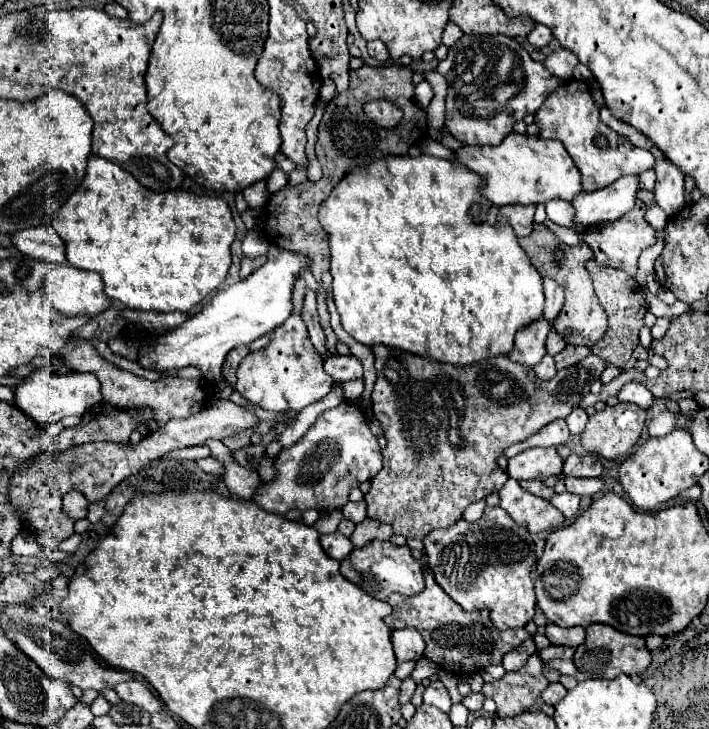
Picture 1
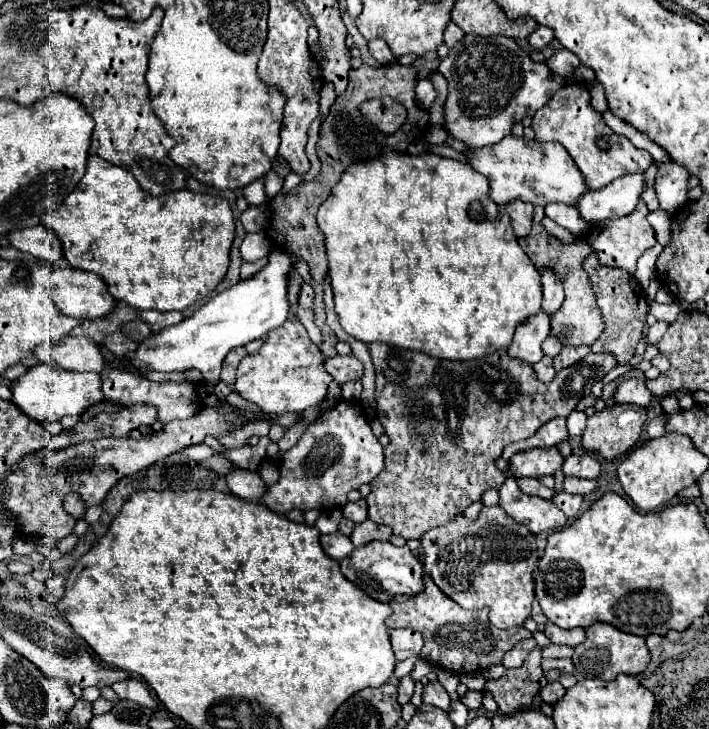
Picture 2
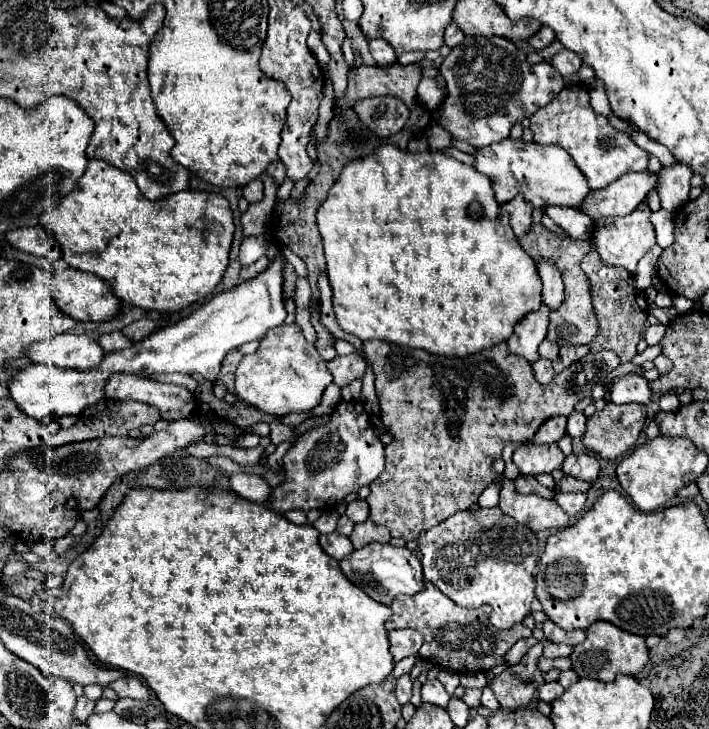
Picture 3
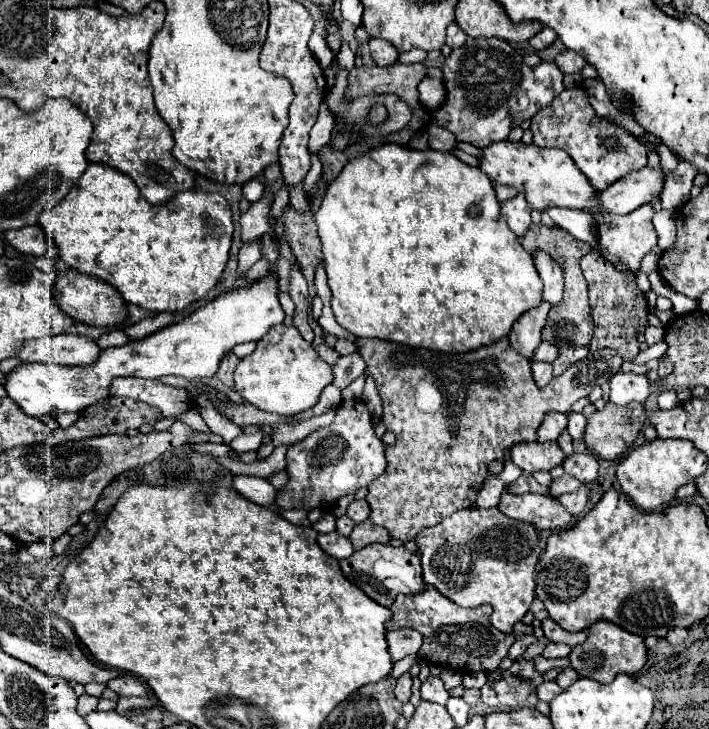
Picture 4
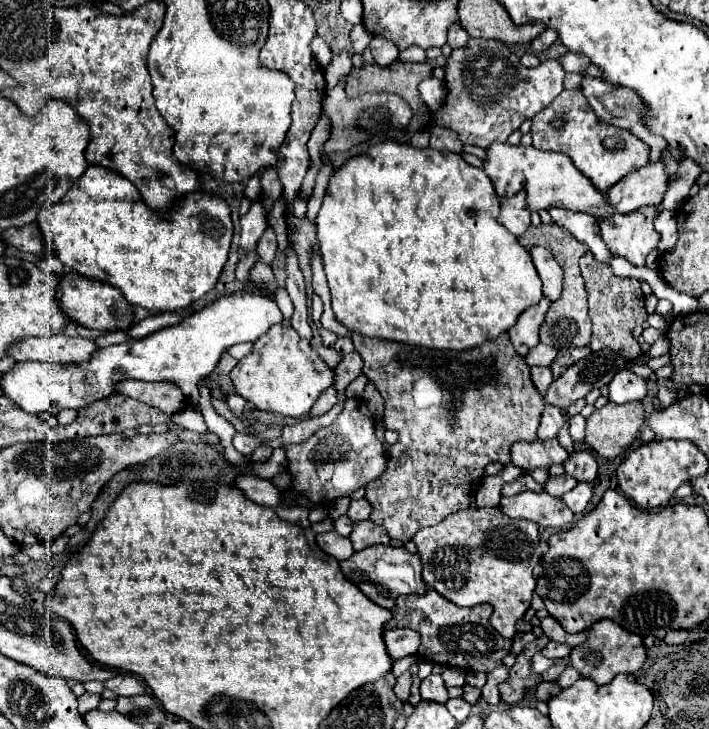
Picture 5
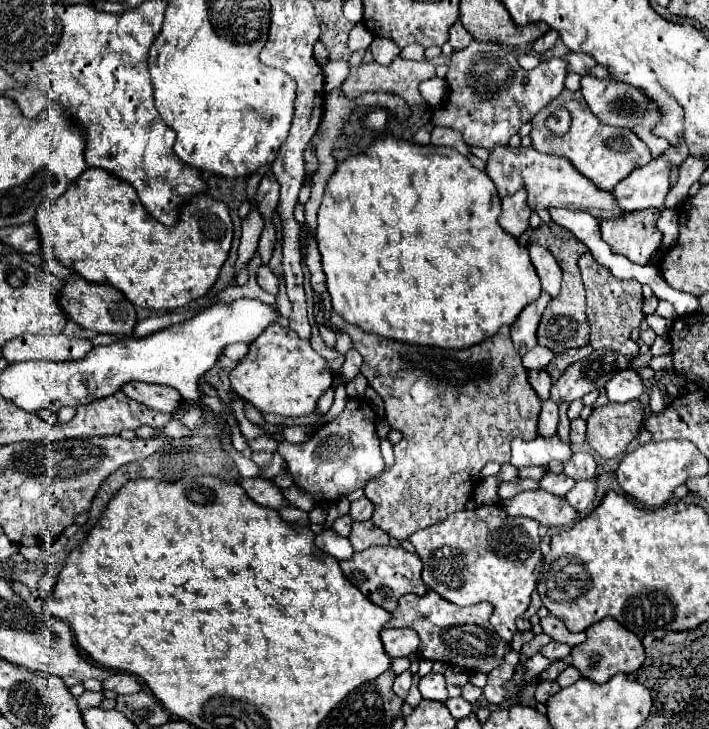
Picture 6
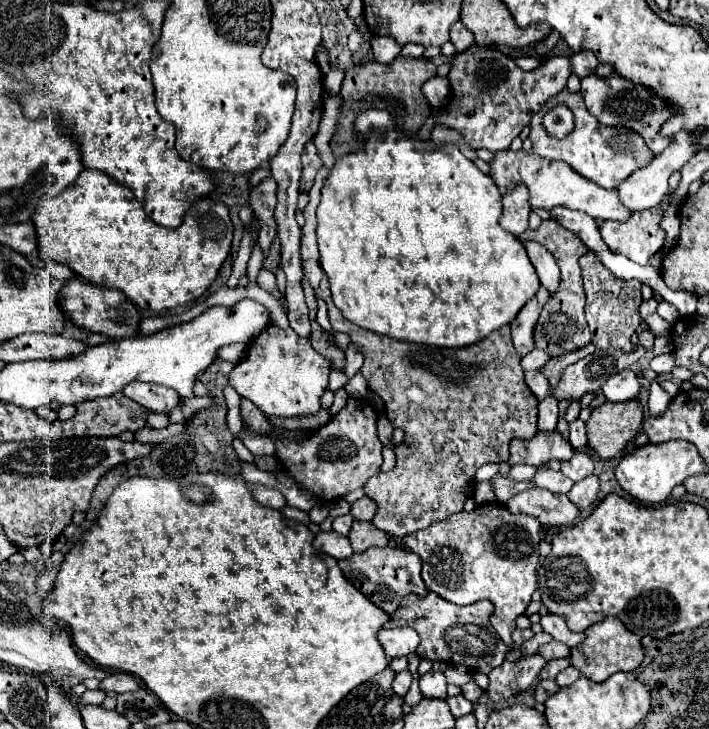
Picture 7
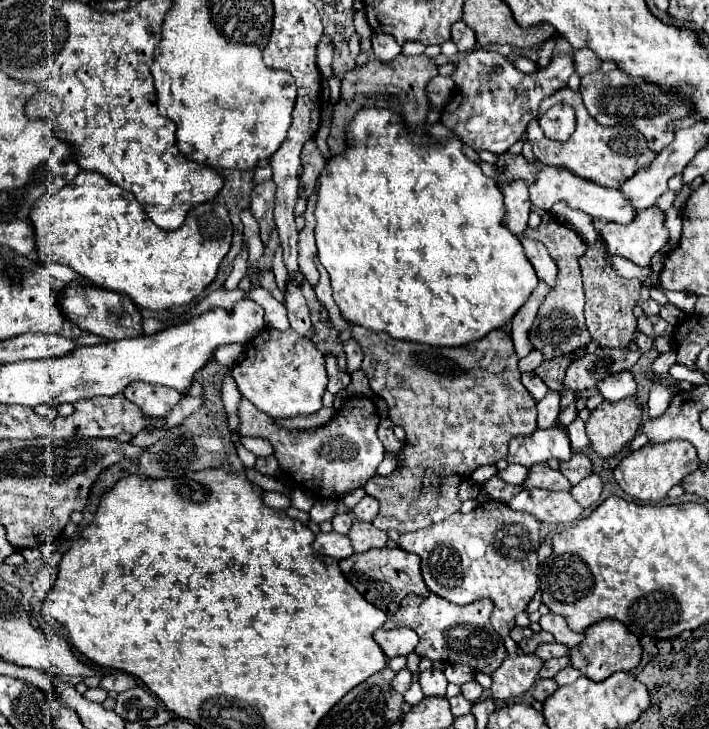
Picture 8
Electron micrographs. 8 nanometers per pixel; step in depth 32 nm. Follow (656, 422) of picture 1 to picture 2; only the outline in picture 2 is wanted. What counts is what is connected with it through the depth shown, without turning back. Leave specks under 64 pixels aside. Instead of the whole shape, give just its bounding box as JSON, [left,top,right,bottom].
[648,414,666,438]

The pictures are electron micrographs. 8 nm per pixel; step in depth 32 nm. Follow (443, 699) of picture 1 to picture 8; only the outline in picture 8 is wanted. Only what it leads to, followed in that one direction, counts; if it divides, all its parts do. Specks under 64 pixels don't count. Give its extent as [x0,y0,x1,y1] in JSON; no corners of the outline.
[420,668,446,696]

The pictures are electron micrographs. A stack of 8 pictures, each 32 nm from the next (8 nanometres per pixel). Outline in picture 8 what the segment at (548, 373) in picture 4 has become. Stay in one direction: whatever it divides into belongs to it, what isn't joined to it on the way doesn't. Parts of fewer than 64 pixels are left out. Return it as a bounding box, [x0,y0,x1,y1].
[522,372,548,402]

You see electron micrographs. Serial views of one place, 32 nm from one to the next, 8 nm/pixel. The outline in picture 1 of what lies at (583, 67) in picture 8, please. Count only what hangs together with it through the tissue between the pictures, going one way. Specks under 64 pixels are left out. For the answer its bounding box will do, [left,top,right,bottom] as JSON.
[544,48,578,80]

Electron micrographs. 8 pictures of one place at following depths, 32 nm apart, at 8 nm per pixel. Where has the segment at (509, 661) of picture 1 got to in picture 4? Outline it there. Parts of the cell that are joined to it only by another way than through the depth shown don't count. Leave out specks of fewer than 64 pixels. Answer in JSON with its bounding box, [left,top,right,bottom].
[508,634,536,660]

